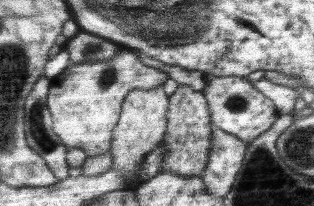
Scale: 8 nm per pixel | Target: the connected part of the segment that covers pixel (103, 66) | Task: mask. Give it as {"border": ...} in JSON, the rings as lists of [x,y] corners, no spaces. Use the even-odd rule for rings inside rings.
{"border":[[[121,46],[112,57],[105,59],[104,61],[89,61],[89,62],[80,62],[77,64],[70,63],[70,65],[59,75],[50,79],[51,88],[49,88],[48,97],[47,97],[47,108],[52,116],[52,129],[55,131],[55,134],[61,139],[61,142],[64,144],[66,148],[78,148],[83,150],[88,157],[94,157],[104,152],[110,150],[110,146],[112,143],[112,130],[117,126],[118,120],[120,117],[120,112],[122,109],[123,99],[135,89],[143,89],[149,90],[157,88],[157,86],[163,85],[163,83],[170,78],[167,73],[164,71],[159,71],[159,69],[155,69],[153,67],[146,66],[141,63],[139,57],[137,57],[131,49],[125,48]]]}

